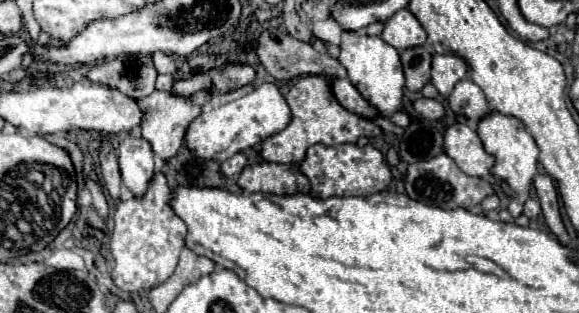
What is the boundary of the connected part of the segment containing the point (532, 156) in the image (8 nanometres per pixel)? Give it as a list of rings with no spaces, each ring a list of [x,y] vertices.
[[[491,112],[489,116],[485,116],[479,126],[477,126],[477,134],[483,142],[483,148],[487,154],[491,154],[495,158],[495,164],[491,168],[491,174],[503,182],[507,182],[507,186],[515,192],[513,200],[509,202],[507,210],[513,218],[517,218],[523,212],[523,204],[529,198],[529,190],[533,184],[533,176],[537,174],[537,158],[539,158],[539,148],[535,144],[535,140],[531,138],[531,134],[525,132],[523,124],[517,118],[511,116],[503,116],[499,112]]]

